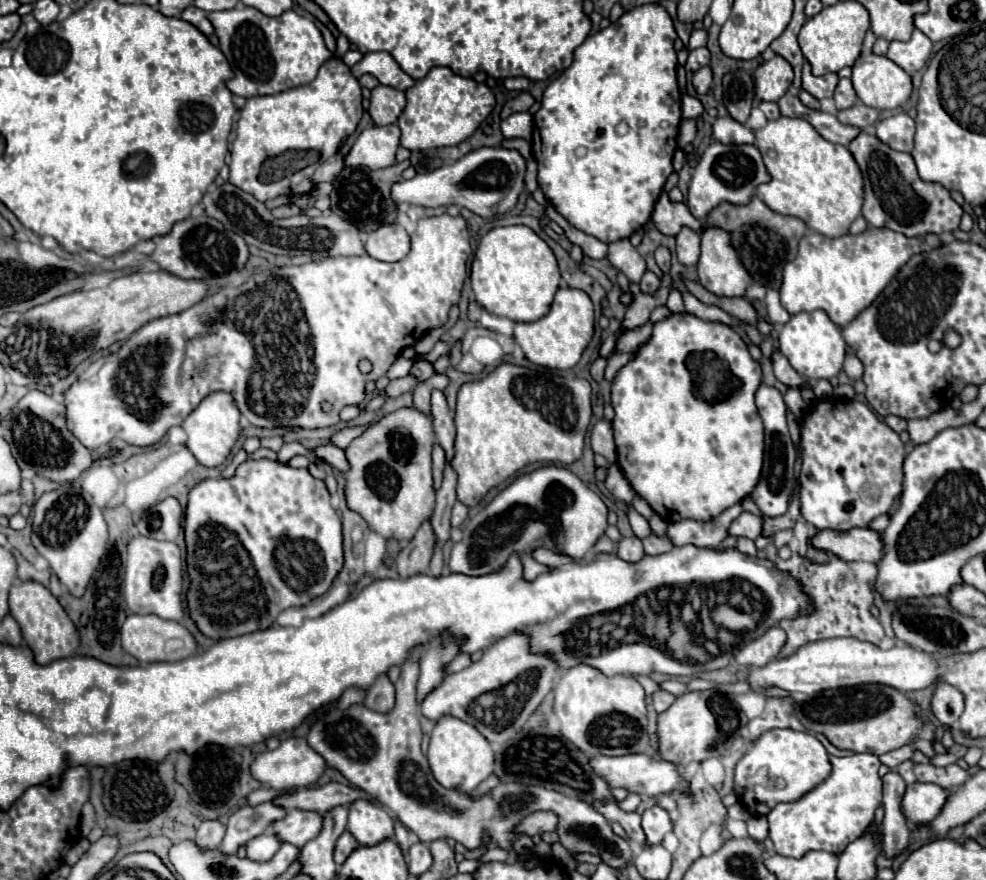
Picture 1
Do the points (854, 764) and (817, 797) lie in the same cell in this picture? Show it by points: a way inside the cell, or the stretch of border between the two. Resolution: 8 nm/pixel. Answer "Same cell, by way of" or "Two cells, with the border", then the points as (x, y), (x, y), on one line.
Same cell, by way of (835, 784)

